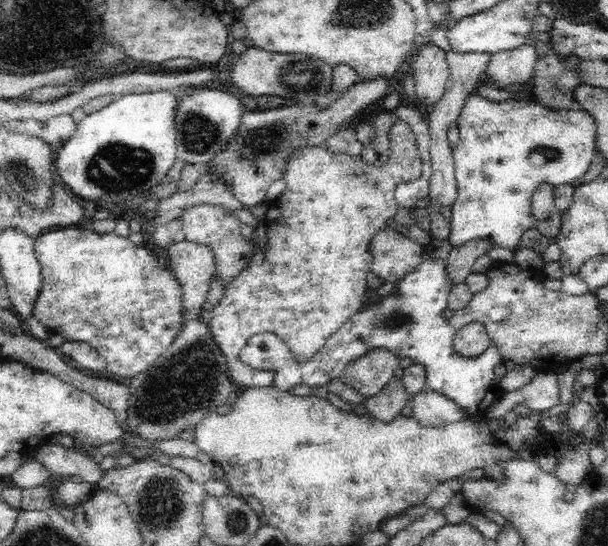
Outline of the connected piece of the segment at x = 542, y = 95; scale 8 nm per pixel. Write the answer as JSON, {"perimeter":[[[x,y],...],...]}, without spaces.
{"perimeter":[[[533,40],[537,52],[537,64],[533,72],[533,100],[539,106],[547,106],[553,112],[581,110],[573,102],[573,92],[581,86],[577,56],[559,56],[549,44]]]}

